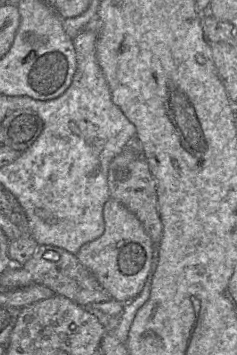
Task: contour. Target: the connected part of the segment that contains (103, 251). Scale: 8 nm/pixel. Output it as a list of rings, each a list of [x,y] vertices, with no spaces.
[[[109,199],[103,206],[104,231],[95,240],[85,243],[77,254],[112,299],[128,302],[142,290],[152,262],[153,243],[139,219],[120,202]]]

